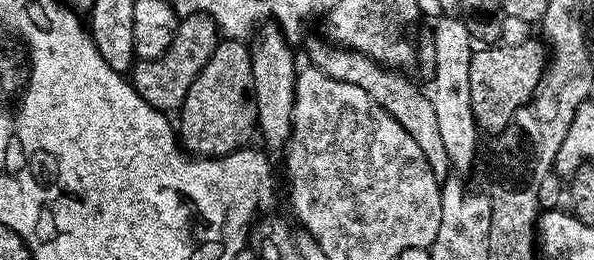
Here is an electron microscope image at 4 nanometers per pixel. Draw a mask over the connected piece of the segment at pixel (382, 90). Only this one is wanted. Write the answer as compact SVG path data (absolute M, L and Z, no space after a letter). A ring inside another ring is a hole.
M310 42L307 43L306 51L318 69L325 70L334 80L358 84L358 88L362 88L378 105L386 108L391 121L402 124L402 128L406 128L406 132L410 132L410 136L414 136L414 144L418 144L418 148L422 148L422 156L426 156L428 169L432 171L432 175L438 180L449 177L450 167L446 148L442 144L442 135L438 133L434 104L427 93L423 94L404 75L387 70L389 68L387 65L374 62L356 50L341 48L336 44L327 46L324 42Z

